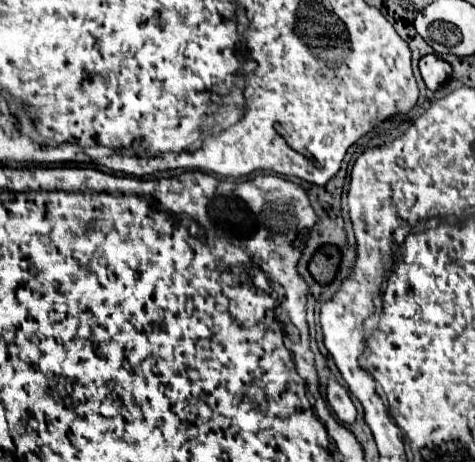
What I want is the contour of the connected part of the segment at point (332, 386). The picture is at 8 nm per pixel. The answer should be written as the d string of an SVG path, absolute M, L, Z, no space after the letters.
M328 379L326 399L328 399L332 411L338 415L338 419L342 419L348 425L352 425L356 421L356 407L354 407L352 399L348 397L348 391L336 379Z

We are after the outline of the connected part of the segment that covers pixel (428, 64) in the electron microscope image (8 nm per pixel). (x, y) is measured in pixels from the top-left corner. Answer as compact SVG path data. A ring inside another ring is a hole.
M426 55L420 59L420 73L430 91L440 89L452 75L452 67L438 55Z

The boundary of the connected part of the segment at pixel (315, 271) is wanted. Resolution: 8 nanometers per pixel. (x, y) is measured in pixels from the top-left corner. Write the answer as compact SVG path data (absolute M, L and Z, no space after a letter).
M324 245L314 253L308 271L320 285L326 285L334 279L338 265L340 265L340 251L334 245Z

